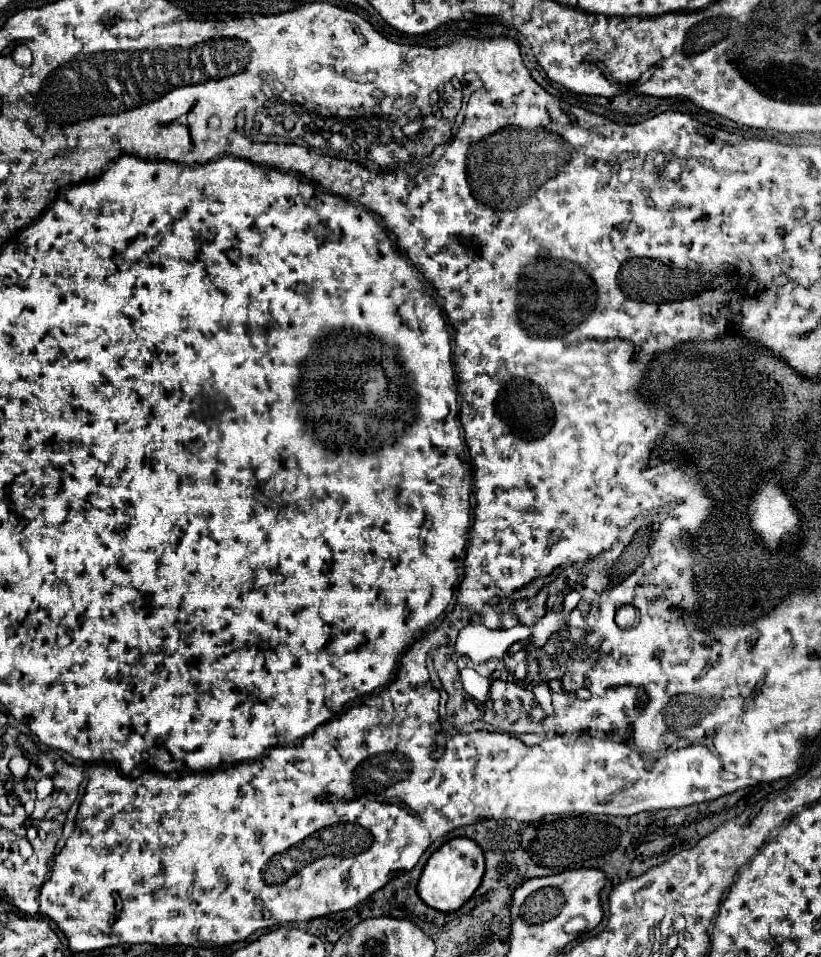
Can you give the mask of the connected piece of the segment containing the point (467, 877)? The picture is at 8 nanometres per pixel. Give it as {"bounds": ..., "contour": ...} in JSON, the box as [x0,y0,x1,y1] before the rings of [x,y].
{"bounds":[417,837,485,913],"contour":[[[455,837],[429,857],[429,861],[419,877],[417,893],[429,907],[433,907],[437,911],[445,911],[445,913],[457,911],[477,891],[483,871],[485,871],[485,855],[483,855],[481,847],[467,837]]]}

